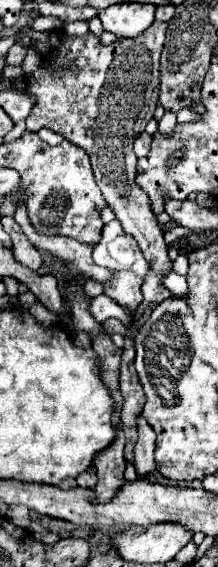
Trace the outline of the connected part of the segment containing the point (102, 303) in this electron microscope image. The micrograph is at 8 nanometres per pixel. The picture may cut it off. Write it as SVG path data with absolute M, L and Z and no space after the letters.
M100 294L92 300L92 316L98 320L98 322L104 322L106 318L118 318L124 326L128 324L128 316L124 314L124 310L120 308L118 302L112 302L110 298L106 298L106 294Z

